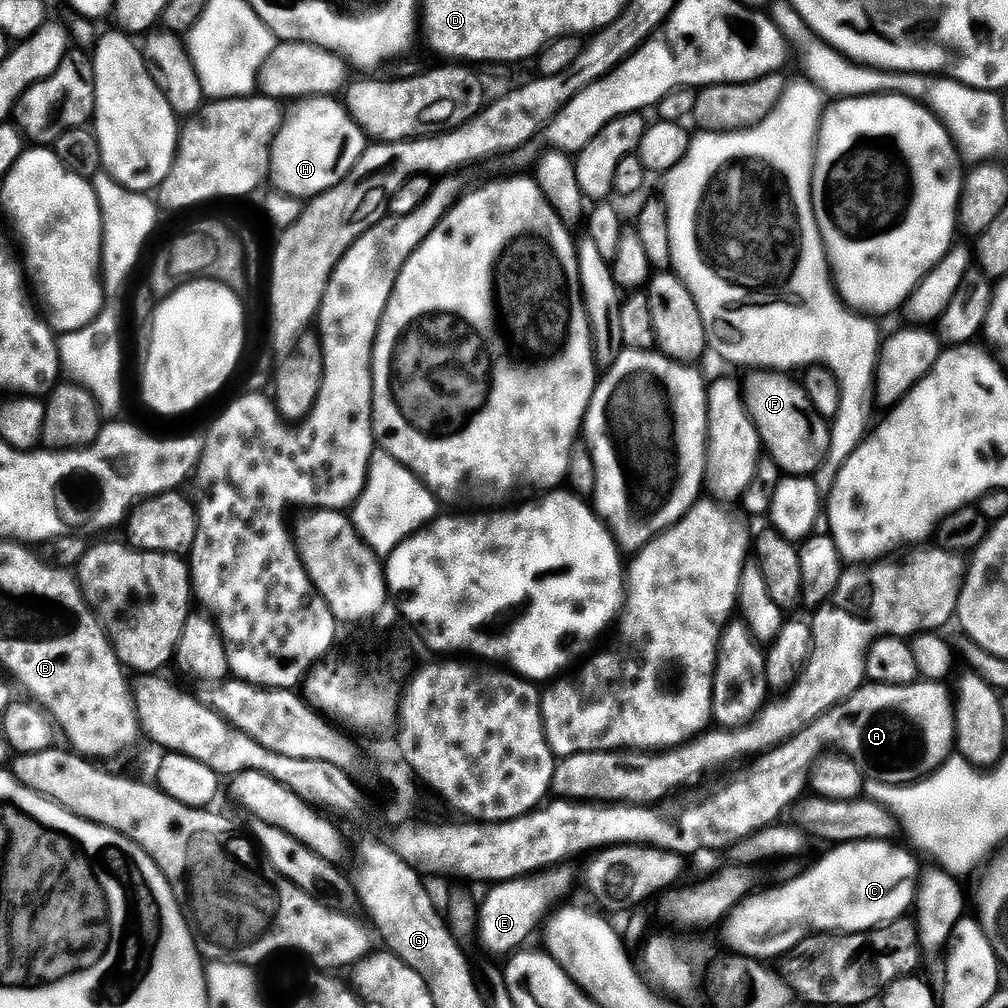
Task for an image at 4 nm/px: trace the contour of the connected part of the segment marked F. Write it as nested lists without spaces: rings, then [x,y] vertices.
[[[752,370],[747,373],[748,377],[743,377],[742,391],[744,394],[744,405],[754,422],[754,426],[760,435],[760,442],[763,451],[781,468],[781,473],[790,476],[811,477],[824,464],[828,457],[828,451],[832,445],[832,433],[829,421],[824,417],[816,415],[812,408],[803,387],[799,383],[792,381],[791,375],[782,372],[769,372],[767,370]]]

